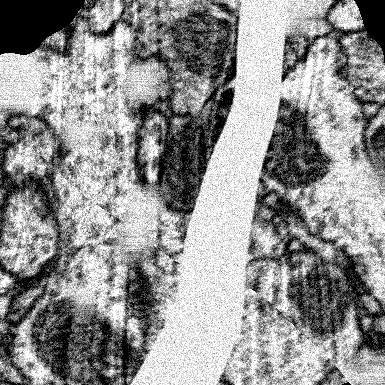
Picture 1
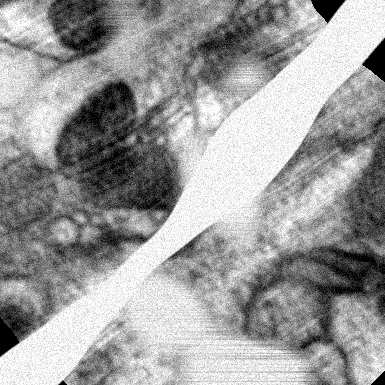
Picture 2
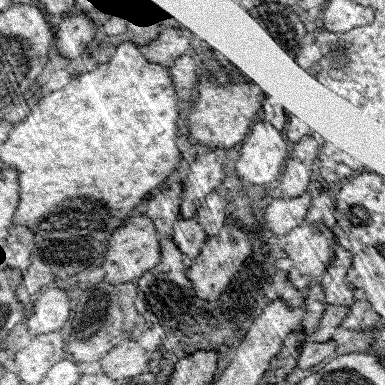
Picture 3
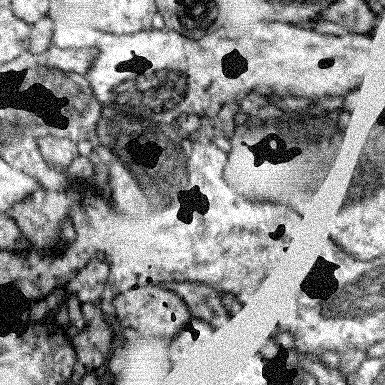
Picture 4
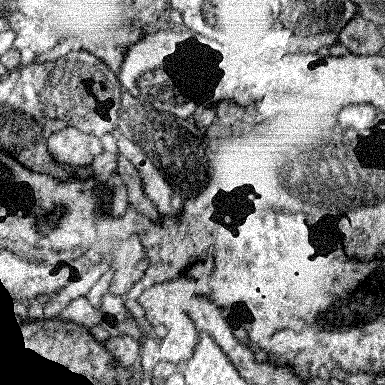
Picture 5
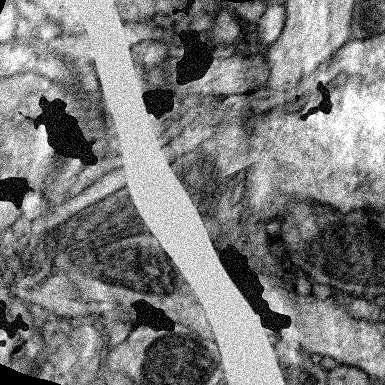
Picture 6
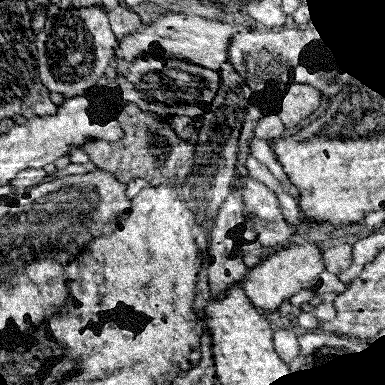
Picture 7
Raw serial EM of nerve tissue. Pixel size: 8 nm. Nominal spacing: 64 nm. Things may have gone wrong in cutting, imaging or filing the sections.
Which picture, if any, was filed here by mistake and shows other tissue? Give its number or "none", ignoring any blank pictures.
3

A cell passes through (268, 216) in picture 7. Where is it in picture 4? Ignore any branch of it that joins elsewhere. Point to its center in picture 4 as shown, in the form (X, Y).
(88, 285)

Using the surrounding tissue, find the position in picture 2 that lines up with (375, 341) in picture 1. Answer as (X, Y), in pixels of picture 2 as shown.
(265, 12)

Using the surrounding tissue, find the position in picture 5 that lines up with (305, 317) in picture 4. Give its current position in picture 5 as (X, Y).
(283, 334)

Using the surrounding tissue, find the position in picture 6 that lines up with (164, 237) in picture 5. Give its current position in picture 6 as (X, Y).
(178, 125)

